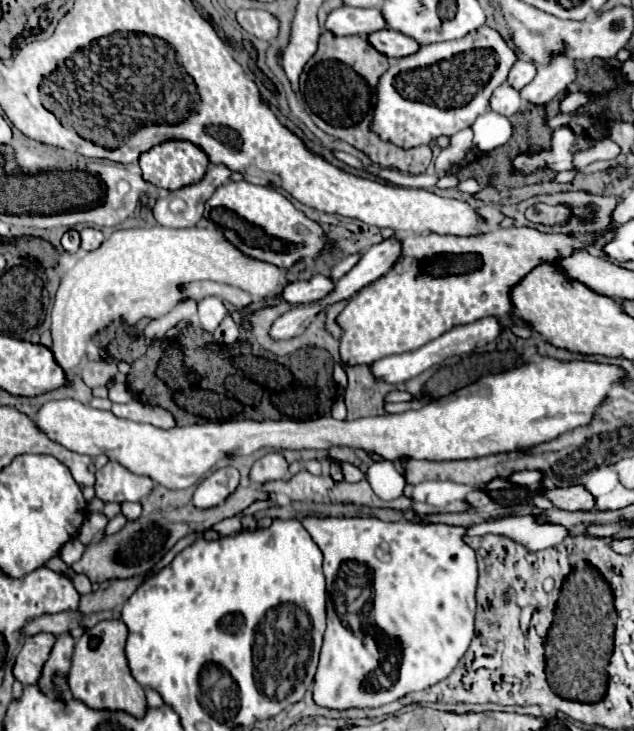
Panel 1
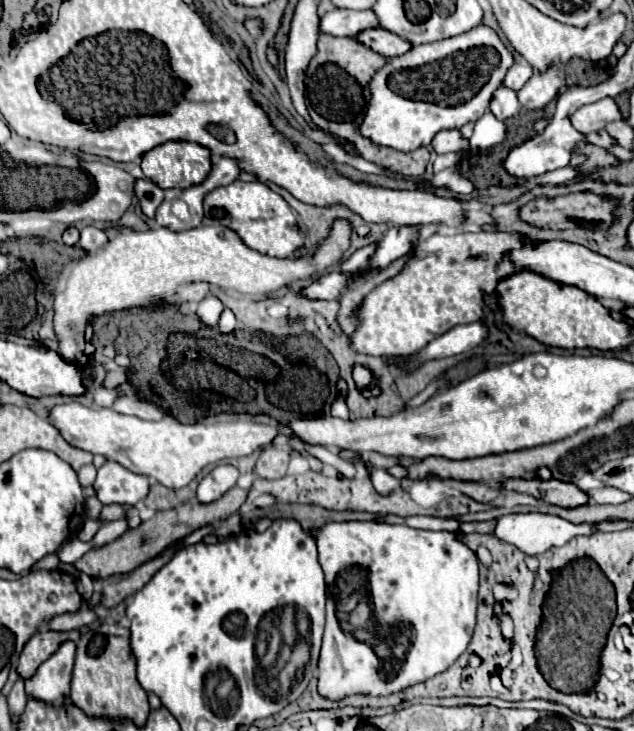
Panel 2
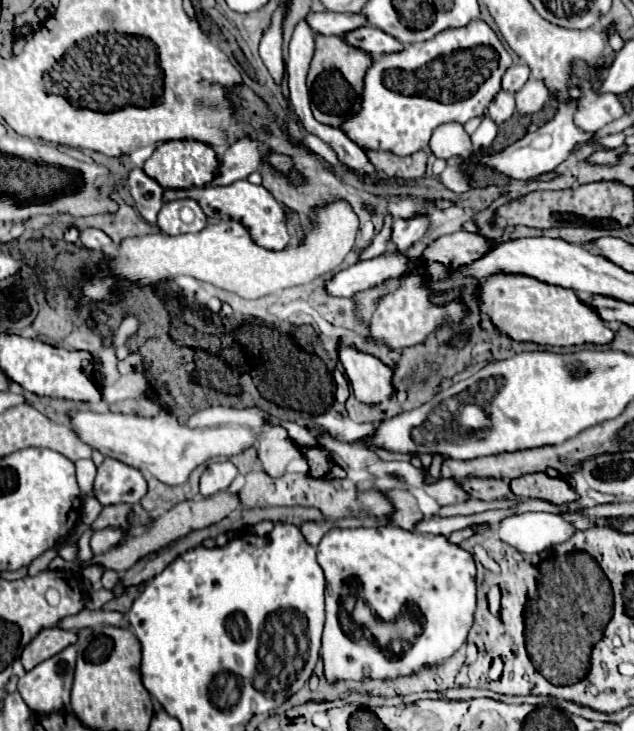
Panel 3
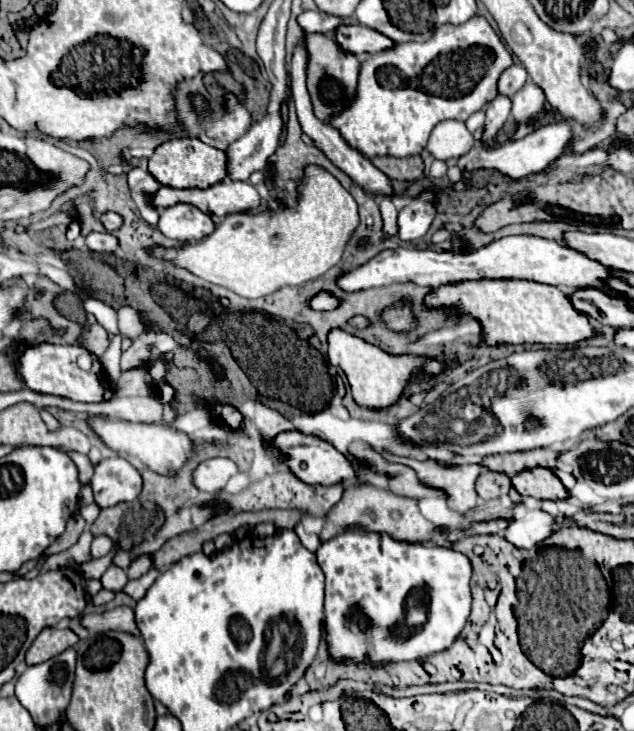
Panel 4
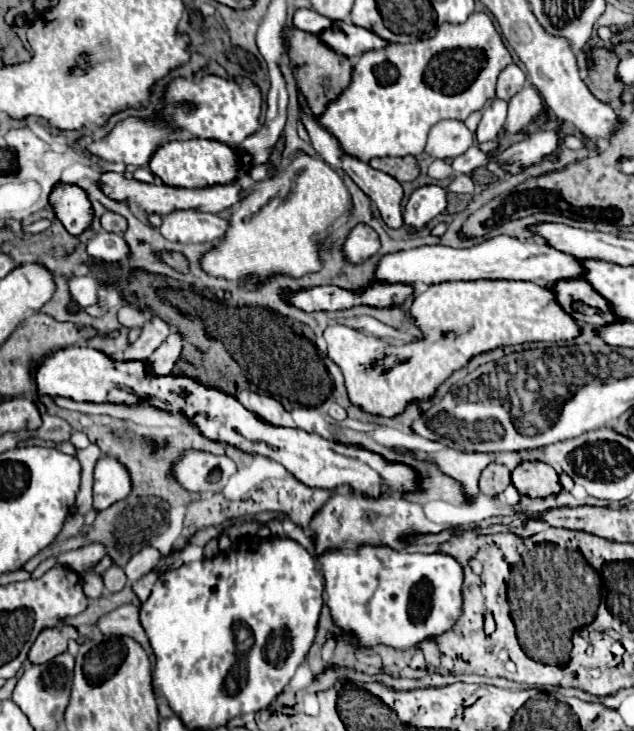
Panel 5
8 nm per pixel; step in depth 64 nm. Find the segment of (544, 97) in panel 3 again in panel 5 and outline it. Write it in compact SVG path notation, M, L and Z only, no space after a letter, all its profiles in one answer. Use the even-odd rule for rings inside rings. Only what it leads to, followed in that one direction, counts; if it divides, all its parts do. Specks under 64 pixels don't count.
M530 84L520 90L520 94L512 96L508 102L508 118L506 118L506 132L508 134L518 134L518 130L526 128L532 118L542 110L542 96L538 90Z

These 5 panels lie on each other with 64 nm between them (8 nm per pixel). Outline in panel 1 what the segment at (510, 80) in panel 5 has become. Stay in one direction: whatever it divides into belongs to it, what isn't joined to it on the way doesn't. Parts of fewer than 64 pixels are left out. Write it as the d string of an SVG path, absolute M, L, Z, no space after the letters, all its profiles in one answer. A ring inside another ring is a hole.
M520 58L508 74L508 84L514 86L516 90L522 90L526 84L532 82L534 76L536 76L536 64L528 58Z

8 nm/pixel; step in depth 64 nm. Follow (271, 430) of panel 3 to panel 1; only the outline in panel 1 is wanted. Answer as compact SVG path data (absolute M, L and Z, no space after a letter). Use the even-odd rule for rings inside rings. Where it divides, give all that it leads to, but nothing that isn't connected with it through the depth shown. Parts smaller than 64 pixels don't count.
M266 454L264 458L256 460L250 470L250 480L258 486L266 482L284 480L288 476L288 462L280 454Z

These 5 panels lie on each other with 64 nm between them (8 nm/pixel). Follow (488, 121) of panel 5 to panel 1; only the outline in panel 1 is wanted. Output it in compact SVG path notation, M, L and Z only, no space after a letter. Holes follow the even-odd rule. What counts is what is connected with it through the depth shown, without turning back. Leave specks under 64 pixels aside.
M508 82L500 84L494 94L492 94L492 100L490 100L490 106L494 112L498 114L504 114L504 116L512 116L520 110L520 104L522 104L522 98L520 98L520 92L512 86L508 86Z

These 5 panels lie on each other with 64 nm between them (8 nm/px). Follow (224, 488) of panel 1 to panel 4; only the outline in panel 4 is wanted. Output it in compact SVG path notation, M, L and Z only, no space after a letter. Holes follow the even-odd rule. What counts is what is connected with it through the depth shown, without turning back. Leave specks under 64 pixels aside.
M210 458L202 462L194 472L194 484L202 492L220 492L230 476L238 472L236 464L230 458Z

